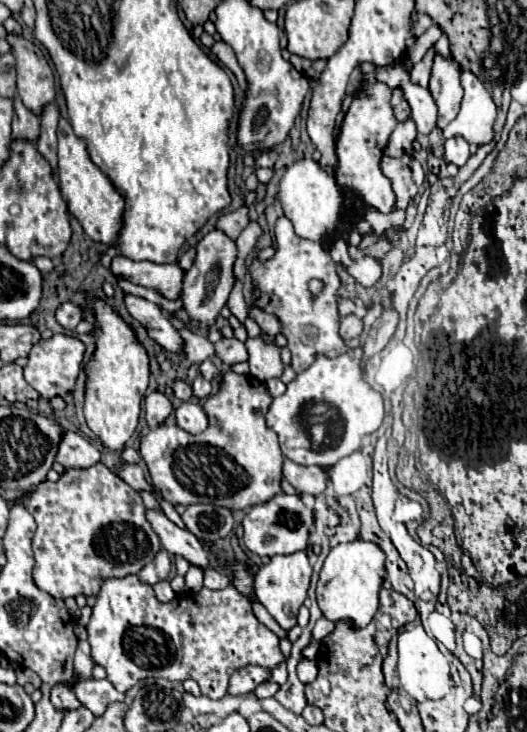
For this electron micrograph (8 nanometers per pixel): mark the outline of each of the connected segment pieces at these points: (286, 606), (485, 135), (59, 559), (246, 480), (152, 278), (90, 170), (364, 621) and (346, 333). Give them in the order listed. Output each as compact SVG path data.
M293 552L287 556L273 556L271 562L261 566L261 570L255 574L253 590L259 598L259 602L269 610L269 614L277 620L277 624L285 632L289 632L297 624L297 612L307 598L309 580L311 580L311 564L309 564L305 552Z
M461 70L461 86L465 90L457 118L443 130L445 138L463 136L471 144L487 144L493 138L495 104L491 94L473 72Z
M101 462L93 464L91 468L67 468L57 482L45 480L33 490L31 500L25 508L37 522L33 538L33 582L39 590L59 600L65 600L69 596L75 598L79 594L97 596L101 584L107 578L125 578L129 574L137 574L161 550L159 536L153 532L151 524L145 518L145 506L139 492Z
M225 372L219 392L211 394L205 399L202 408L209 424L207 430L201 434L189 434L179 426L161 424L153 428L147 436L141 438L141 456L147 464L151 474L151 484L161 492L161 496L169 504L213 504L229 510L243 510L247 512L255 504L263 504L263 500L271 500L281 490L281 466L283 466L283 452L279 448L275 432L265 424L265 414L271 406L271 396L263 382L255 380L251 374L235 374Z
M115 256L111 262L113 276L127 278L133 284L153 288L169 300L181 296L183 270L177 264L155 264L155 262L135 262L125 256Z
M61 118L59 120L59 146L57 146L57 154L59 154L59 188L63 198L67 200L67 208L69 212L81 222L81 226L85 228L85 232L97 240L103 242L107 246L117 244L117 236L123 224L123 208L125 208L125 200L123 196L113 188L111 180L91 162L89 152L87 152L87 140L75 136L69 120Z
M357 538L353 542L335 546L325 558L315 592L323 616L331 622L349 622L351 628L365 628L373 620L379 606L379 590L385 574L383 562L383 550L373 542Z
M349 314L349 316L341 318L341 338L345 342L349 342L355 336L359 336L361 330L363 330L363 322L355 314Z

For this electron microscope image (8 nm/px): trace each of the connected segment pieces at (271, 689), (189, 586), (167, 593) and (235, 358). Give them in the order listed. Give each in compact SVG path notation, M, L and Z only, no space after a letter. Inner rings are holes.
M267 680L267 682L259 684L259 688L255 688L255 696L257 696L257 698L269 698L269 696L273 696L277 690L279 690L279 684Z
M191 566L185 574L185 590L197 594L203 588L203 570L199 566Z
M163 580L163 582L159 582L159 584L155 584L153 586L153 590L155 590L155 598L159 600L159 602L171 602L177 594L173 592L173 588L169 586L169 582L167 580Z
M221 338L215 344L215 354L223 362L243 362L243 360L247 360L247 348L237 338Z

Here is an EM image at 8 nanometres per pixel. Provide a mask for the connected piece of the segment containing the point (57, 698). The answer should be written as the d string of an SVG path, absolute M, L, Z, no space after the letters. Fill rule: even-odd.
M55 684L55 688L51 688L51 702L59 712L69 712L83 706L77 700L71 684Z

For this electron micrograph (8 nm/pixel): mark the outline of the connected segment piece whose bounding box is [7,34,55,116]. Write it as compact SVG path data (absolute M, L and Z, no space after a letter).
M7 36L17 58L17 88L21 102L41 116L43 108L55 100L55 78L43 52L21 36Z

